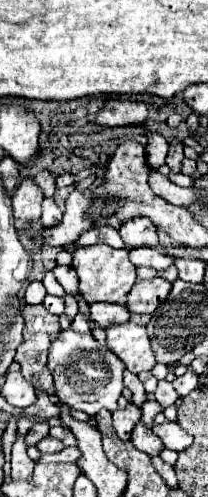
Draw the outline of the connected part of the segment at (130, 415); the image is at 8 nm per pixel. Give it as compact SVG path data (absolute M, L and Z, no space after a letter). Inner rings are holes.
M128 403L126 409L118 409L112 413L112 419L114 419L114 429L116 429L116 435L122 439L122 441L128 441L130 439L130 433L134 429L134 425L140 421L140 409L134 405L134 403Z

